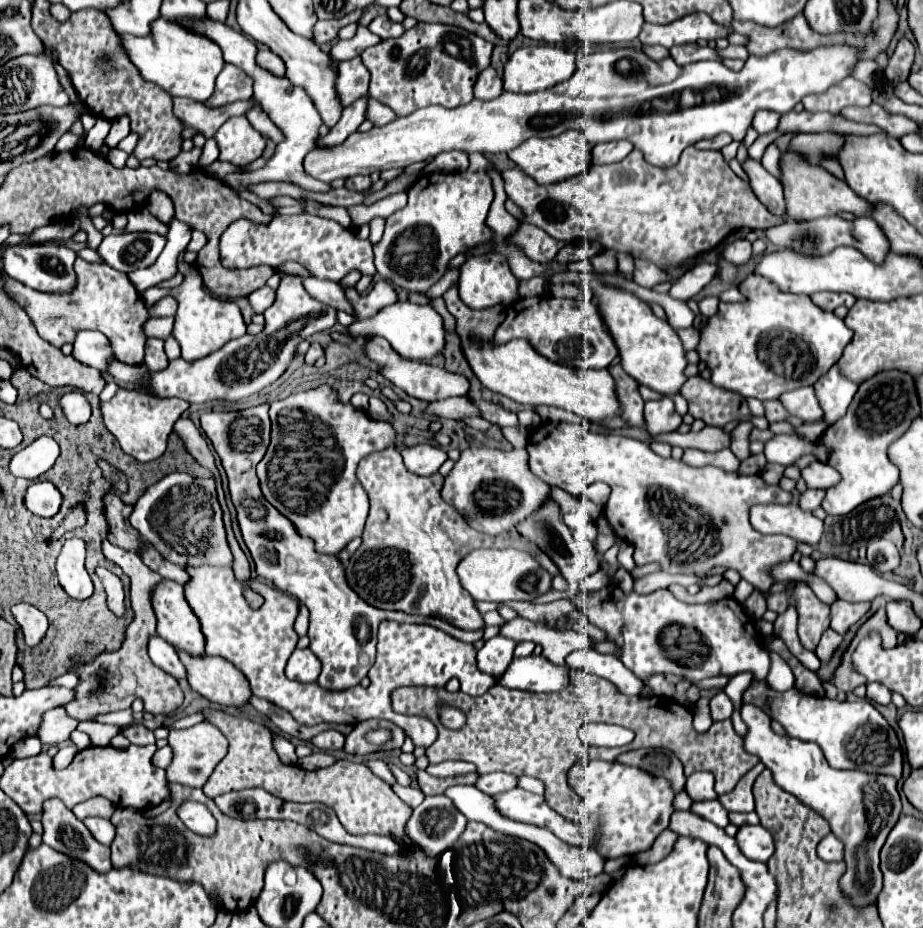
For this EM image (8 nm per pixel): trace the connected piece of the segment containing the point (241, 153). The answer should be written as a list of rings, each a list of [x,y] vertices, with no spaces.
[[[232,117],[228,119],[214,135],[220,147],[220,159],[246,165],[258,159],[266,147],[264,137],[248,123],[246,117]]]

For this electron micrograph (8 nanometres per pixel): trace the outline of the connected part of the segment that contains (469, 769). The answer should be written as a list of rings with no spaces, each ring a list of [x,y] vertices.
[[[444,761],[440,765],[428,765],[426,773],[434,775],[434,777],[462,777],[466,773],[474,773],[476,767],[472,763],[464,763],[464,761]]]

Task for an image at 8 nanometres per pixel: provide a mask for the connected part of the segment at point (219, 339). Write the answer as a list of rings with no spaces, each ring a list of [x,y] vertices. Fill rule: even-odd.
[[[180,261],[178,269],[184,275],[184,283],[180,287],[171,289],[152,287],[144,291],[141,298],[147,307],[149,307],[149,302],[161,299],[161,292],[170,292],[170,295],[174,295],[178,299],[178,313],[176,313],[176,319],[174,319],[172,337],[180,343],[182,357],[186,361],[196,361],[200,357],[214,353],[216,349],[220,349],[230,339],[244,335],[246,323],[244,323],[242,313],[240,313],[240,309],[234,301],[218,299],[208,289],[202,287],[202,277],[200,277],[200,273],[194,265],[186,265],[184,261]]]

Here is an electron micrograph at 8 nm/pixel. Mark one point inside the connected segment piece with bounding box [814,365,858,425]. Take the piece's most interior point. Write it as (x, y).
(835, 391)

